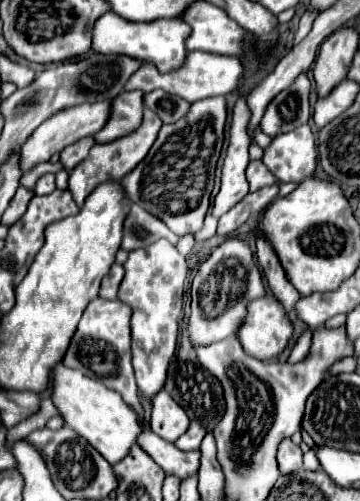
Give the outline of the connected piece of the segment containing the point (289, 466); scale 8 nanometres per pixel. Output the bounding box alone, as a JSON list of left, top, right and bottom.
[278,439,302,475]

